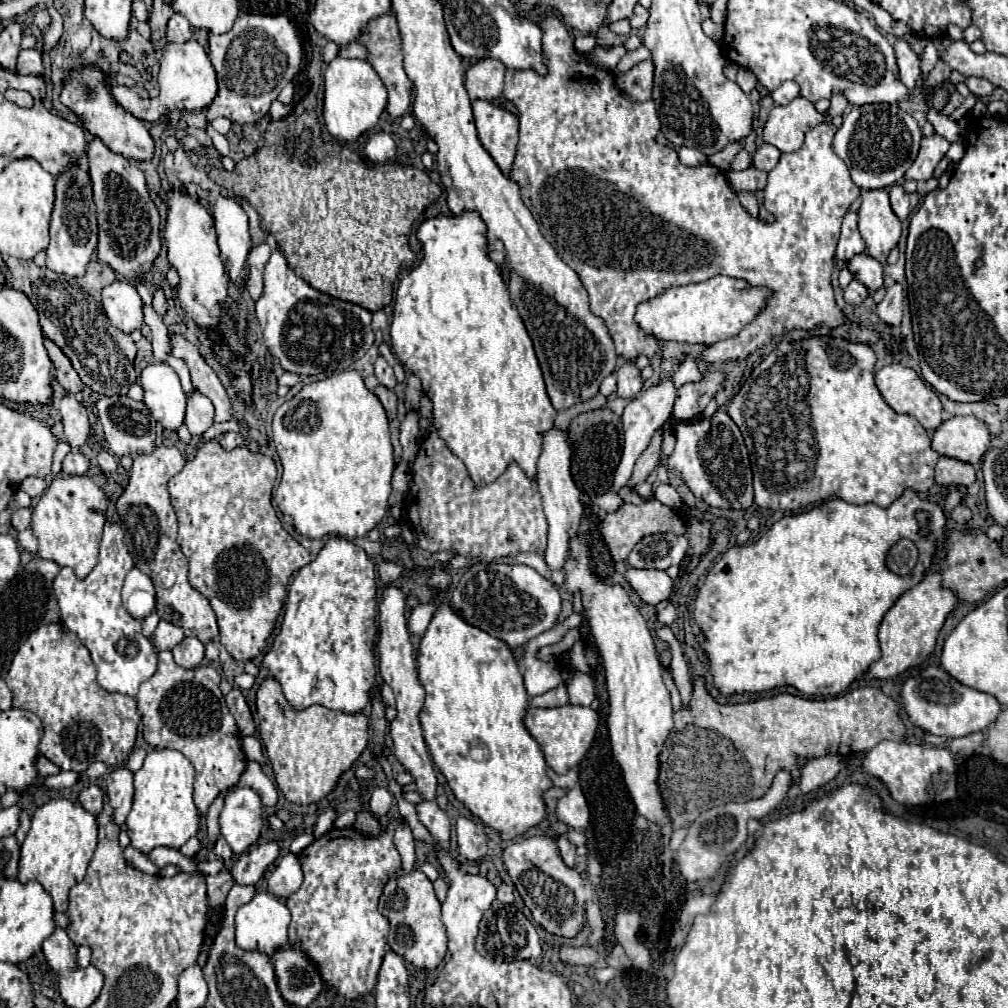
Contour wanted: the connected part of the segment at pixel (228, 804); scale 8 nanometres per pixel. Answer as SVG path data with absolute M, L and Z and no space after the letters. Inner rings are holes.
M249 787L231 791L225 797L219 823L221 837L229 843L235 855L241 855L247 847L257 843L263 827L259 795Z

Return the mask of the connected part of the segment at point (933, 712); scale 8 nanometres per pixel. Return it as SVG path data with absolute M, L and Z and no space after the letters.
M925 667L917 677L909 677L901 689L901 699L913 725L947 739L987 729L1003 709L993 695L959 683L941 667Z

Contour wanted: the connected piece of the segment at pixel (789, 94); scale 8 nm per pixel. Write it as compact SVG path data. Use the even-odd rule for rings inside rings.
M785 81L785 83L781 83L781 85L771 93L771 97L773 97L773 101L775 101L777 105L787 105L787 103L791 103L795 97L799 97L799 85L797 85L795 81Z

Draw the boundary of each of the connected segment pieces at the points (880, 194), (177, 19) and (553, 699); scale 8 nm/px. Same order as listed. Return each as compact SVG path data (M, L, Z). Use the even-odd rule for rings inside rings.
M875 189L875 191L861 193L861 197L863 197L863 201L861 201L861 207L859 207L859 233L863 235L863 239L867 243L867 255L871 255L877 261L885 263L887 255L891 253L891 249L899 243L901 221L899 221L899 217L893 213L893 209L889 205L887 191Z
M173 13L173 17L167 23L167 41L175 41L175 43L183 43L187 39L193 39L191 33L191 25L187 23L187 19L179 13Z
M559 685L553 691L547 691L543 695L537 695L531 699L531 707L563 707L567 705L567 691L565 685Z

